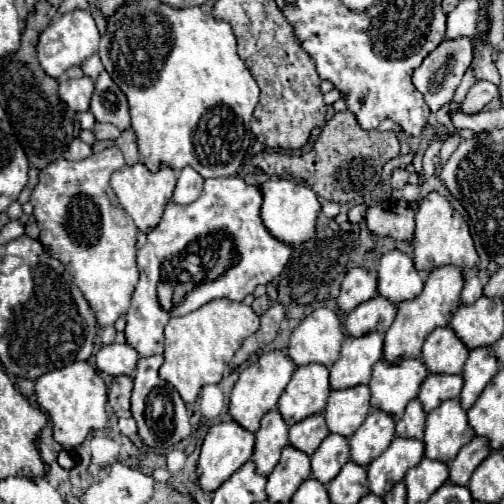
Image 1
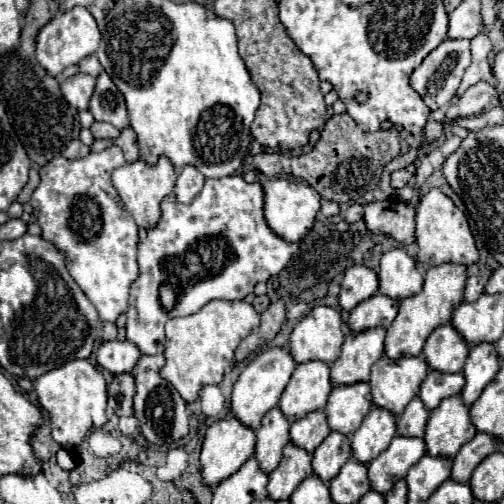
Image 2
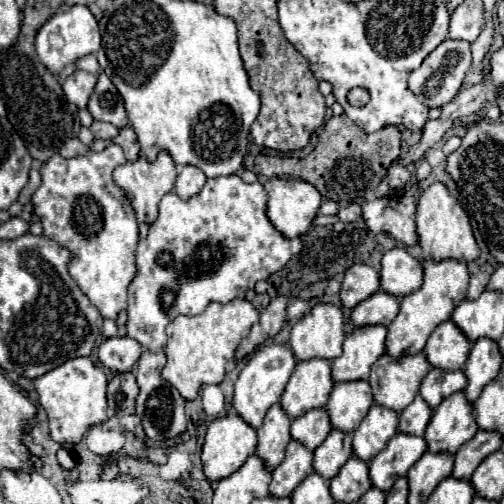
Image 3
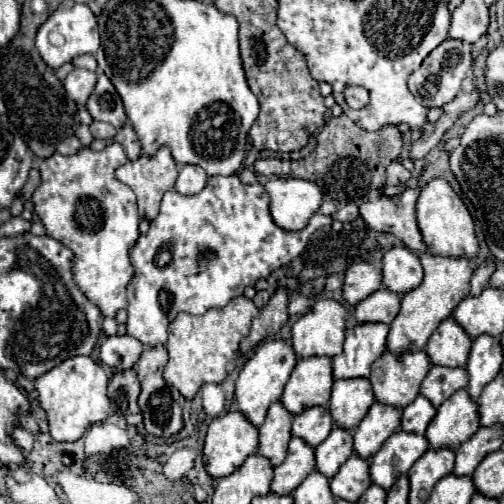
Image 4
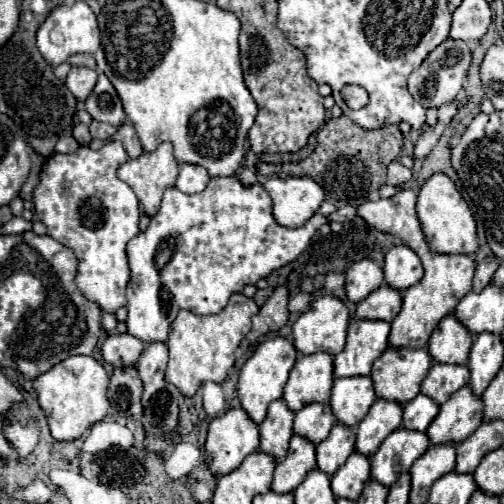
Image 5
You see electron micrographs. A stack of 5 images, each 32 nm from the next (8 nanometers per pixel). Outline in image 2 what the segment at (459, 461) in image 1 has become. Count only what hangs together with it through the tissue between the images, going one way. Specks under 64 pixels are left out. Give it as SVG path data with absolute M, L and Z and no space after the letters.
M478 432L470 442L466 442L458 454L454 456L454 464L452 464L452 480L456 482L468 482L474 468L492 452L498 450L498 438L486 432Z

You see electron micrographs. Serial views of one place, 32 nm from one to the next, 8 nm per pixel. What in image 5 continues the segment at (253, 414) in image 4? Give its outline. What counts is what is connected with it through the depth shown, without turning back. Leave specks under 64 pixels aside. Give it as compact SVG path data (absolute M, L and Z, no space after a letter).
M268 336L264 338L254 354L246 360L242 372L240 372L240 380L238 380L238 398L240 398L240 406L248 412L248 416L260 424L266 416L266 408L272 400L282 398L284 392L284 384L288 380L288 372L292 370L294 362L298 358L298 350L294 348L294 344L284 338L284 336Z

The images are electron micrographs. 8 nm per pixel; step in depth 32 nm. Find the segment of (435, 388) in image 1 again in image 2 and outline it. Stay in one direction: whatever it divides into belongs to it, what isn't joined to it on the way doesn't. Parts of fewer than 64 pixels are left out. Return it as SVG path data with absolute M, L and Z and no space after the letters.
M430 370L420 386L420 398L424 400L428 410L434 410L444 398L450 398L454 394L460 394L466 384L466 378L462 372L438 372Z

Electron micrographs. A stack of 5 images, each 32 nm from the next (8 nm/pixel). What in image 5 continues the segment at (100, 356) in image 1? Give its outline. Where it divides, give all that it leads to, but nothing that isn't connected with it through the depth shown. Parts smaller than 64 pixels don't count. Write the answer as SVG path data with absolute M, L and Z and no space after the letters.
M112 332L108 334L108 338L104 340L102 344L102 356L108 364L112 366L132 366L138 362L140 354L144 350L144 342L138 340L136 336L132 334L118 334L118 332Z

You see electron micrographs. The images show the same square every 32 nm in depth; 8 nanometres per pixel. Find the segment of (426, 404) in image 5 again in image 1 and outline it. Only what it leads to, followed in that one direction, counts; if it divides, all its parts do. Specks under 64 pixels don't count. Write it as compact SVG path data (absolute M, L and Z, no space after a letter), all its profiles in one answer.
M418 398L410 400L406 406L404 416L396 422L396 434L408 436L408 438L424 438L424 424L426 424L426 412Z

